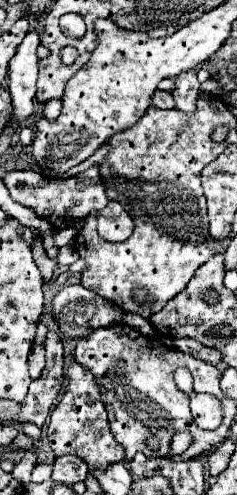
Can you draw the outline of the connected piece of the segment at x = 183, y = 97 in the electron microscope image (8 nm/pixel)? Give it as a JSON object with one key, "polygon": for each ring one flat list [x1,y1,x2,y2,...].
{"polygon":[[184,72,176,76,176,88,174,88,174,108,184,114,194,114,196,100,200,96,200,82,196,80,196,72]]}

